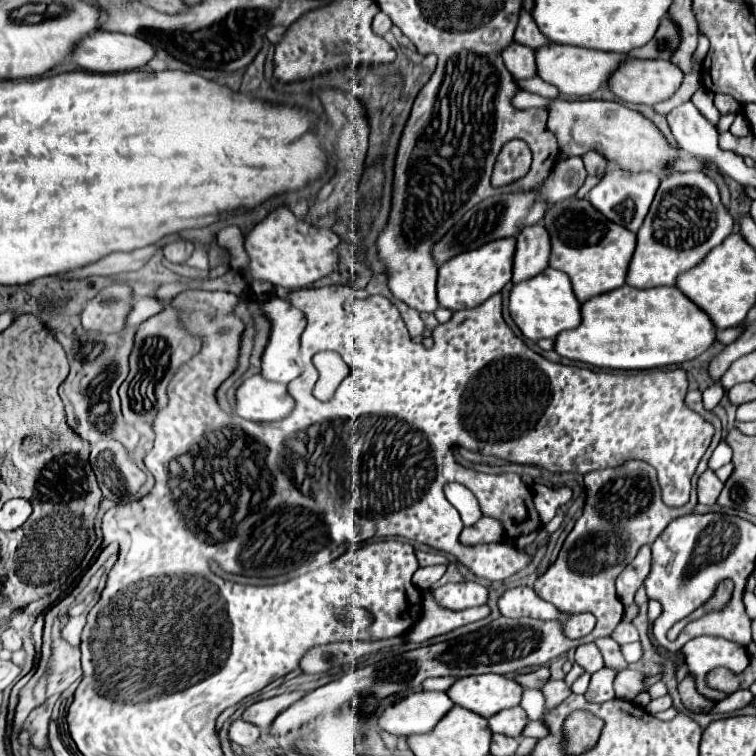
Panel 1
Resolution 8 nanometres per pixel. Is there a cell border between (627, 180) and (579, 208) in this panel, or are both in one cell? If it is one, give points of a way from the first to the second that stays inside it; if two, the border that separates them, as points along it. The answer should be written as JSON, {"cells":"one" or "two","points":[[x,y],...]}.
{"cells":"two","points":[[588,198],[591,205],[594,205],[595,209],[603,213],[609,221],[624,225],[636,234]]}

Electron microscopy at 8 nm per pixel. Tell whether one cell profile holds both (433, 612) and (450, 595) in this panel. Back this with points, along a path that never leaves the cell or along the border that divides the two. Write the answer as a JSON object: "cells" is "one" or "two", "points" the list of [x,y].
{"cells":"two","points":[[431,591],[434,598],[443,607],[448,607],[455,611],[487,604]]}

